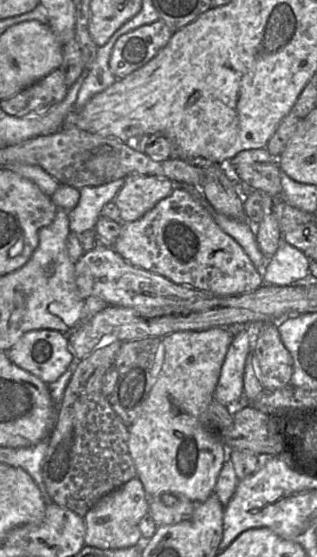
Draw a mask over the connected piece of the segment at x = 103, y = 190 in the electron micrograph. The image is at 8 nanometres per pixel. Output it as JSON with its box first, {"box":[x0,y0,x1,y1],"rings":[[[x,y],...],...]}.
{"box":[68,179,125,235],"rings":[[[117,179],[104,185],[81,188],[78,204],[68,211],[70,232],[79,235],[93,231],[101,217],[102,208],[113,202],[124,182],[125,179]]]}

